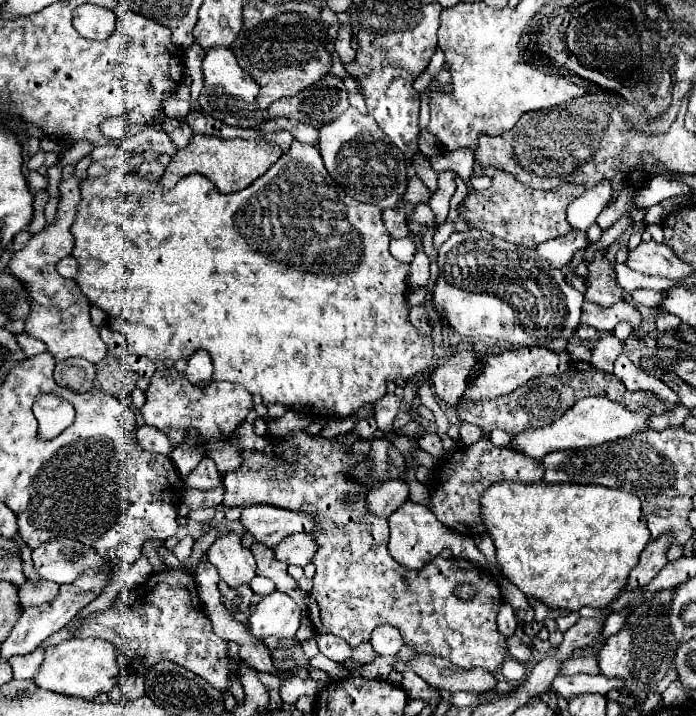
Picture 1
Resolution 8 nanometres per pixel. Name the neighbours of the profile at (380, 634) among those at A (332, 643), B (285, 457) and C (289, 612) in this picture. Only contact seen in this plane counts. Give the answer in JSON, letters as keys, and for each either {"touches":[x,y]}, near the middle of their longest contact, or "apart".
{"A":"apart","B":{"touches":[390,625]},"C":"apart"}

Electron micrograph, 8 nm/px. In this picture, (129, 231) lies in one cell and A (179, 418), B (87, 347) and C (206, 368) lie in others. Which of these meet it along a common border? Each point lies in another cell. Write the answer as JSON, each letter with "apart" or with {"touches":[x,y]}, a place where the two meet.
{"A":{"touches":[234,383]},"B":{"touches":[74,220]},"C":{"touches":[209,356]}}

